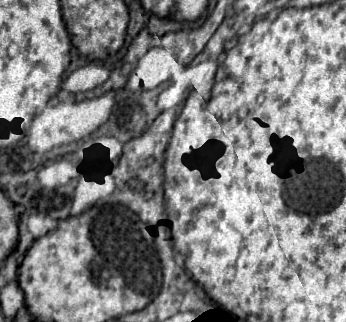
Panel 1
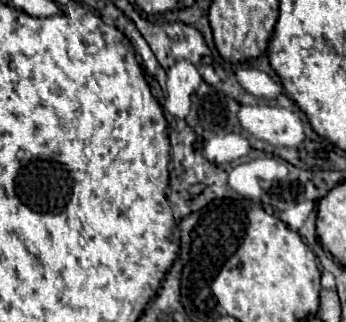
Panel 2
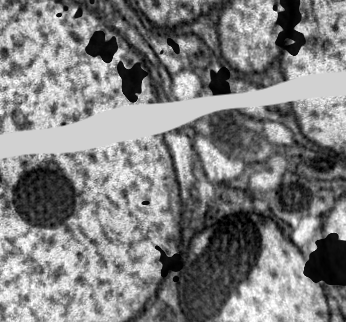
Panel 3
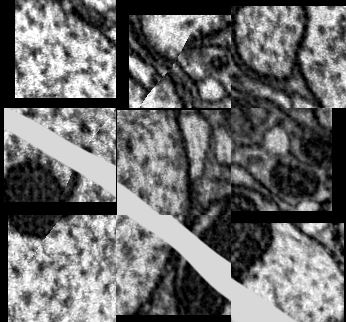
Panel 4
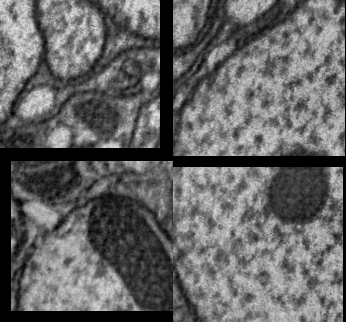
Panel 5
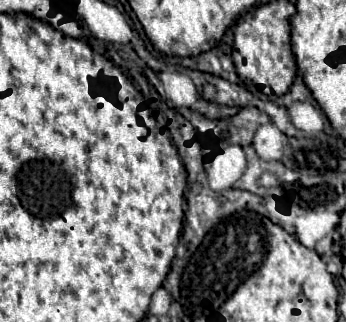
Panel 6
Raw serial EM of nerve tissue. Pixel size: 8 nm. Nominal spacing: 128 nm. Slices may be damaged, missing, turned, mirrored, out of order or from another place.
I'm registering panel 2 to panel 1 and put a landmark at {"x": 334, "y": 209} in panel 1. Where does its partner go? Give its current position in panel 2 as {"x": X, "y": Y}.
{"x": 21, "y": 205}

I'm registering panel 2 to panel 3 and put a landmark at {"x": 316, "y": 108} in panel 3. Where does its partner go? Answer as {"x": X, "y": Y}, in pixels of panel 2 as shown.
{"x": 311, "y": 91}

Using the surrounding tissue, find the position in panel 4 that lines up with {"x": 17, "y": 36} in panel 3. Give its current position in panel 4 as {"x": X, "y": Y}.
{"x": 29, "y": 38}

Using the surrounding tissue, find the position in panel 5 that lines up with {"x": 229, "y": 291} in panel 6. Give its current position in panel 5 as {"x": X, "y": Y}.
{"x": 126, "y": 279}

